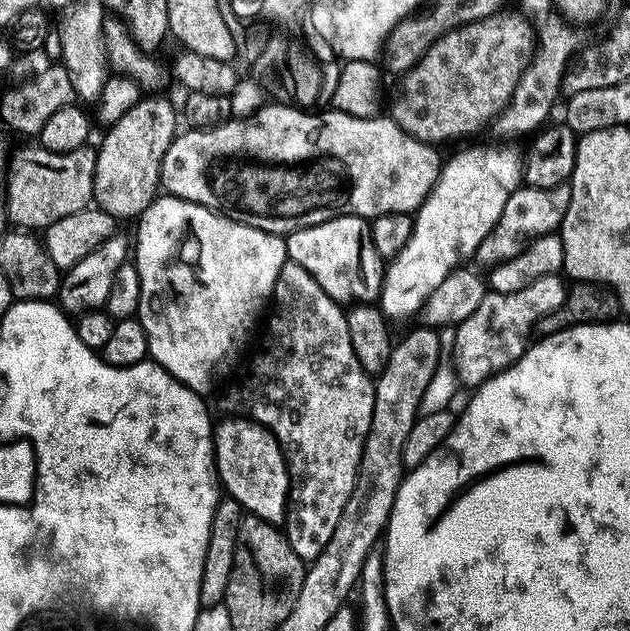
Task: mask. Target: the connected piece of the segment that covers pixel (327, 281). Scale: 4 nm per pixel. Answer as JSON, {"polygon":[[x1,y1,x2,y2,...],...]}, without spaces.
{"polygon":[[337,216,316,226,301,228,285,237,286,254,293,263,304,266,312,278,337,304,359,306,377,301,382,295,384,261,370,233,371,221,365,216]]}

